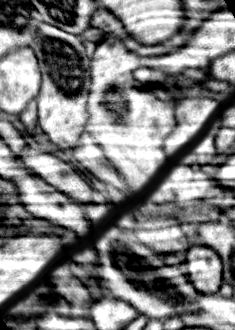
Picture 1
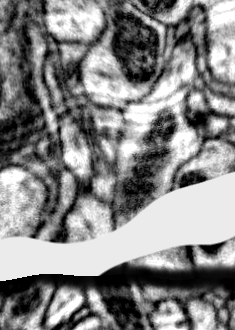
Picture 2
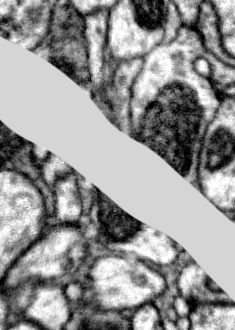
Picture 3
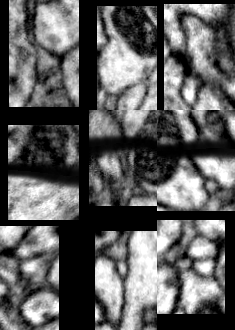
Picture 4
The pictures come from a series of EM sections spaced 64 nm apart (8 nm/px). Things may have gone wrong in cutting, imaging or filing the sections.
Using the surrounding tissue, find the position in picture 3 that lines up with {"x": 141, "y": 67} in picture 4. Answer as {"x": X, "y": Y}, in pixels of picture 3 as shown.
{"x": 143, "y": 30}

